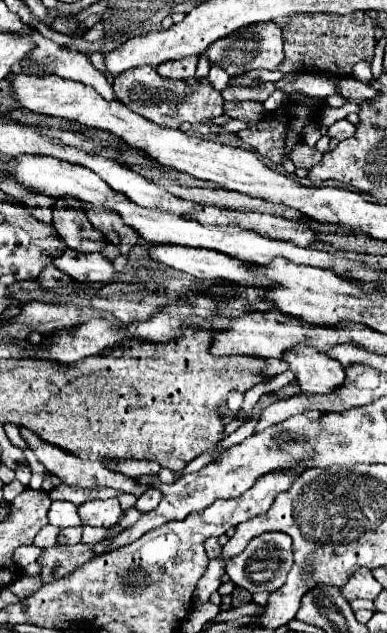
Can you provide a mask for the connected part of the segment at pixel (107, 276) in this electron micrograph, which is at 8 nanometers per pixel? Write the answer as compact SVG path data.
M66 249L62 257L54 261L58 269L70 275L74 281L92 281L92 283L110 283L118 277L112 261L102 253L78 253L74 249Z

